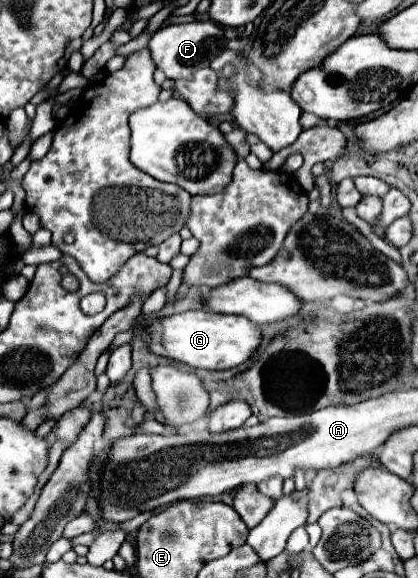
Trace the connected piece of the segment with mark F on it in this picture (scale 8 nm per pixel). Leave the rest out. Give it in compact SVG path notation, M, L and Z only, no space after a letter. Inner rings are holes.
M197 20L197 22L189 22L189 24L169 24L165 28L159 28L147 48L151 52L151 58L155 62L157 68L163 70L163 74L171 80L179 80L179 78L191 78L193 72L205 68L211 64L213 58L217 58L217 54L221 54L225 50L225 38L223 38L223 28L211 20Z

